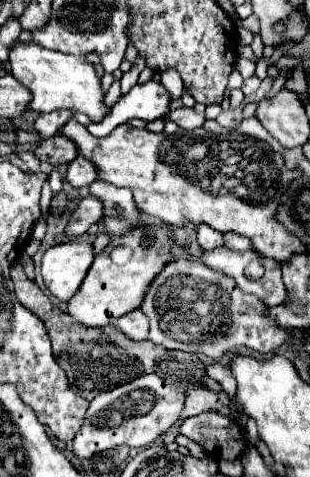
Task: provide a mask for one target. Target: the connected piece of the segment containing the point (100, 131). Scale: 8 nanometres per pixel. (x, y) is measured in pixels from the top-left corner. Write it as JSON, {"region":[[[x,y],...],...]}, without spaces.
{"region":[[[151,80],[147,84],[137,84],[131,88],[129,94],[119,98],[115,108],[111,108],[109,116],[105,116],[101,124],[89,124],[87,130],[93,136],[107,136],[119,124],[125,124],[131,118],[139,118],[145,122],[159,120],[169,114],[169,104],[171,94],[163,88],[161,82]]]}

